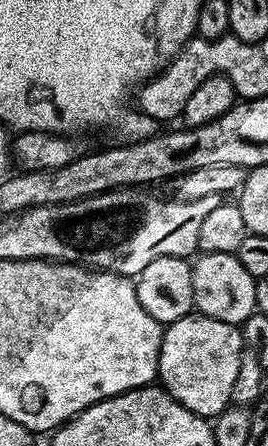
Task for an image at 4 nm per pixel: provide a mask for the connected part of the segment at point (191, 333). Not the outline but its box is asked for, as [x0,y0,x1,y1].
[158,313,244,417]

